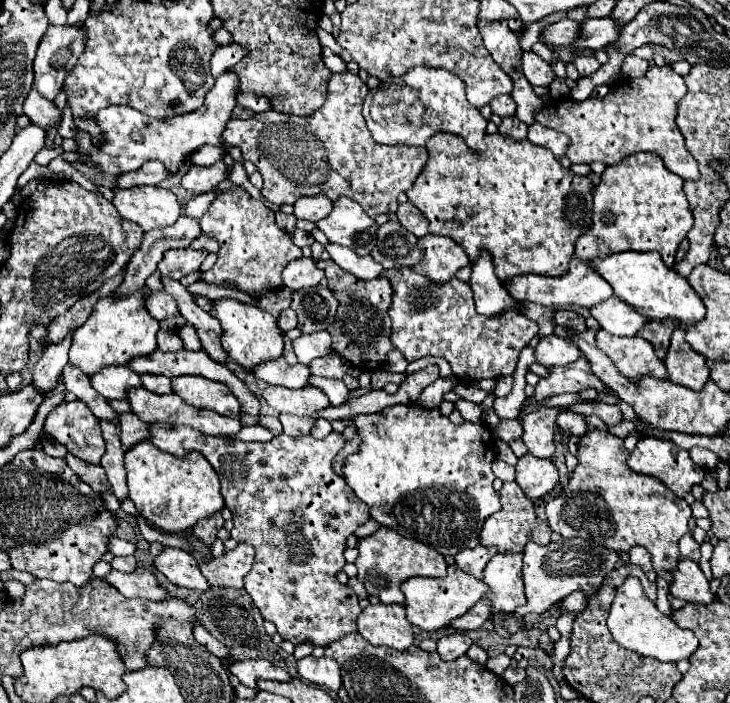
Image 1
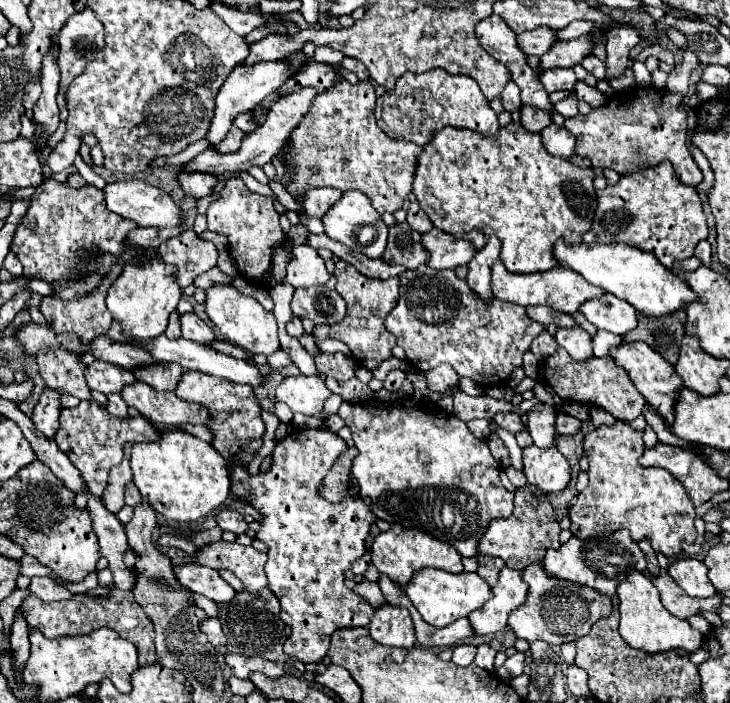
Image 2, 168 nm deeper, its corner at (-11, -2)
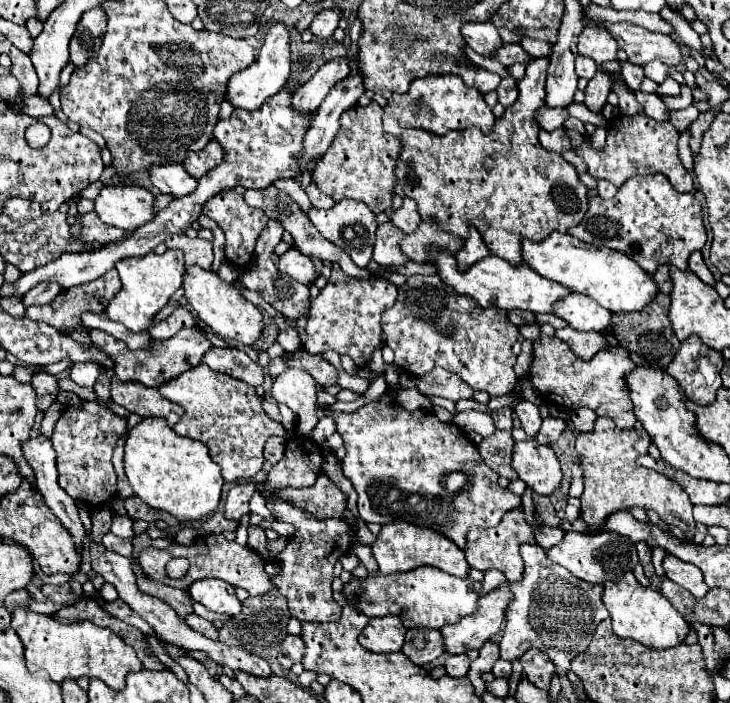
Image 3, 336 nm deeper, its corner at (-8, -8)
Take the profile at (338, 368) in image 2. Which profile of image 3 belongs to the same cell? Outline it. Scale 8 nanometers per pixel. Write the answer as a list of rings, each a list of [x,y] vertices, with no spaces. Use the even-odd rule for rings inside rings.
[[[297,352],[293,354],[293,358],[289,360],[283,360],[281,356],[271,360],[269,364],[269,374],[275,378],[275,370],[285,370],[285,368],[299,368],[299,370],[305,370],[309,372],[317,384],[323,384],[323,386],[331,386],[331,384],[337,384],[339,380],[339,370],[329,364],[327,360],[323,360],[319,354],[313,356],[309,352]]]

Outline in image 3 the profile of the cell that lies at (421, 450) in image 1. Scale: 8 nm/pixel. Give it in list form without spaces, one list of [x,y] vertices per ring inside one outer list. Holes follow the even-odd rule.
[[[371,402],[361,406],[357,412],[329,412],[329,416],[337,424],[337,432],[341,434],[347,456],[341,460],[343,474],[351,480],[355,492],[359,494],[357,512],[359,518],[367,524],[391,524],[391,522],[409,522],[415,526],[431,528],[445,538],[449,538],[457,548],[465,550],[467,546],[467,532],[471,526],[497,526],[505,512],[517,508],[521,504],[521,496],[501,488],[497,484],[497,474],[481,460],[477,446],[465,436],[461,428],[453,422],[445,424],[437,420],[431,412],[409,412],[401,404],[381,404]],[[451,472],[463,472],[467,476],[467,484],[459,492],[447,492],[445,478]]]

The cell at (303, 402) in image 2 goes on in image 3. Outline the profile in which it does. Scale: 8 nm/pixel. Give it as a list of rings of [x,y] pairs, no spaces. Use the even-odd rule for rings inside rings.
[[[289,368],[273,382],[271,396],[297,414],[297,434],[309,436],[319,422],[317,416],[317,382],[303,370]]]

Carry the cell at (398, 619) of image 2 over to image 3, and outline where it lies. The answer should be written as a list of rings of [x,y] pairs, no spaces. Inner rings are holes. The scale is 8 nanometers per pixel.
[[[397,616],[371,618],[359,634],[359,642],[371,652],[399,652],[405,642],[405,632],[407,630]]]

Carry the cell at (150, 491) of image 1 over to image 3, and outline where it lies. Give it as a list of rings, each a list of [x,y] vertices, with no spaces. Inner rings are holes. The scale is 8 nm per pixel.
[[[143,418],[129,430],[123,460],[133,492],[151,508],[175,516],[179,524],[207,518],[215,512],[221,500],[225,480],[219,466],[213,462],[209,448],[199,440],[177,436],[161,418]]]

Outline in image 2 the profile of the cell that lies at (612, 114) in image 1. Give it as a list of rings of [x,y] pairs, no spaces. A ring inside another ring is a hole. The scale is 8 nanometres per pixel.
[[[686,50],[684,56],[682,56],[682,64],[674,66],[674,70],[668,76],[668,84],[662,90],[658,90],[658,88],[632,88],[628,92],[614,94],[612,98],[608,98],[608,102],[604,106],[592,108],[590,114],[586,114],[586,116],[578,114],[578,116],[566,118],[564,128],[576,136],[576,154],[590,158],[592,166],[612,168],[620,176],[632,174],[632,172],[638,172],[638,170],[644,170],[644,168],[650,168],[650,166],[656,166],[662,160],[670,160],[680,182],[684,182],[688,186],[698,186],[702,182],[702,172],[696,166],[696,162],[692,160],[692,156],[688,152],[688,146],[686,146],[688,116],[690,116],[688,106],[686,106],[688,80],[690,80],[692,70],[698,68],[698,64],[700,64],[700,60],[698,60],[696,52]]]

